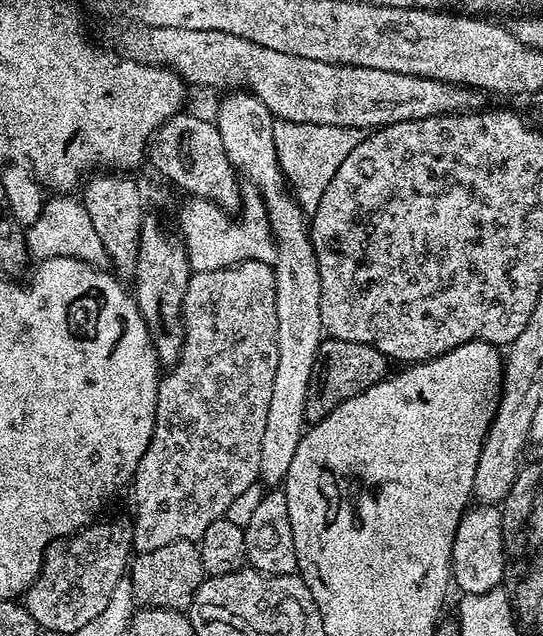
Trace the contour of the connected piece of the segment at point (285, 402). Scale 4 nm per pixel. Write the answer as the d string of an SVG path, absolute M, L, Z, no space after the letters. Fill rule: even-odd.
M239 89L228 92L218 109L215 124L221 133L221 143L225 148L231 166L239 177L261 195L262 208L267 216L267 224L275 245L274 269L274 305L277 308L277 370L273 377L272 400L269 401L268 420L265 423L264 436L261 437L261 456L258 465L260 482L267 487L277 487L287 477L289 464L293 461L297 445L305 430L305 399L311 367L316 353L325 335L320 317L320 269L316 253L312 247L310 228L301 206L289 192L289 184L284 177L280 162L277 161L276 142L273 141L274 115L266 109L263 102L250 92Z

